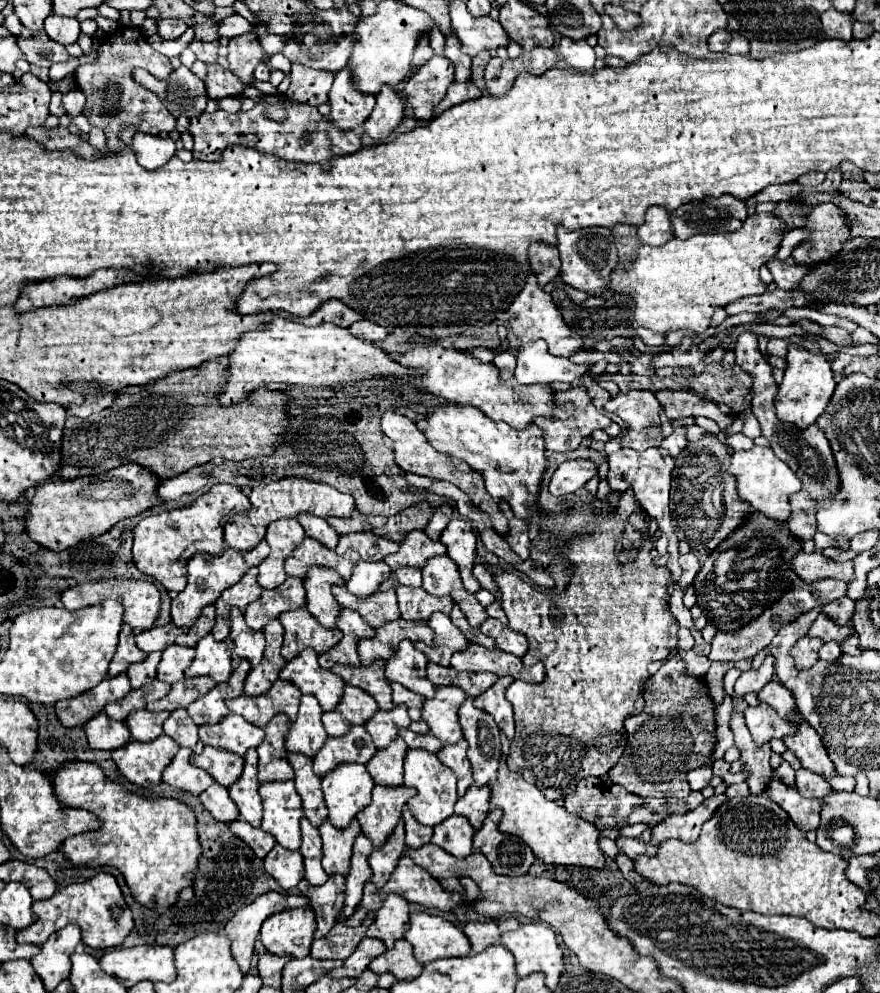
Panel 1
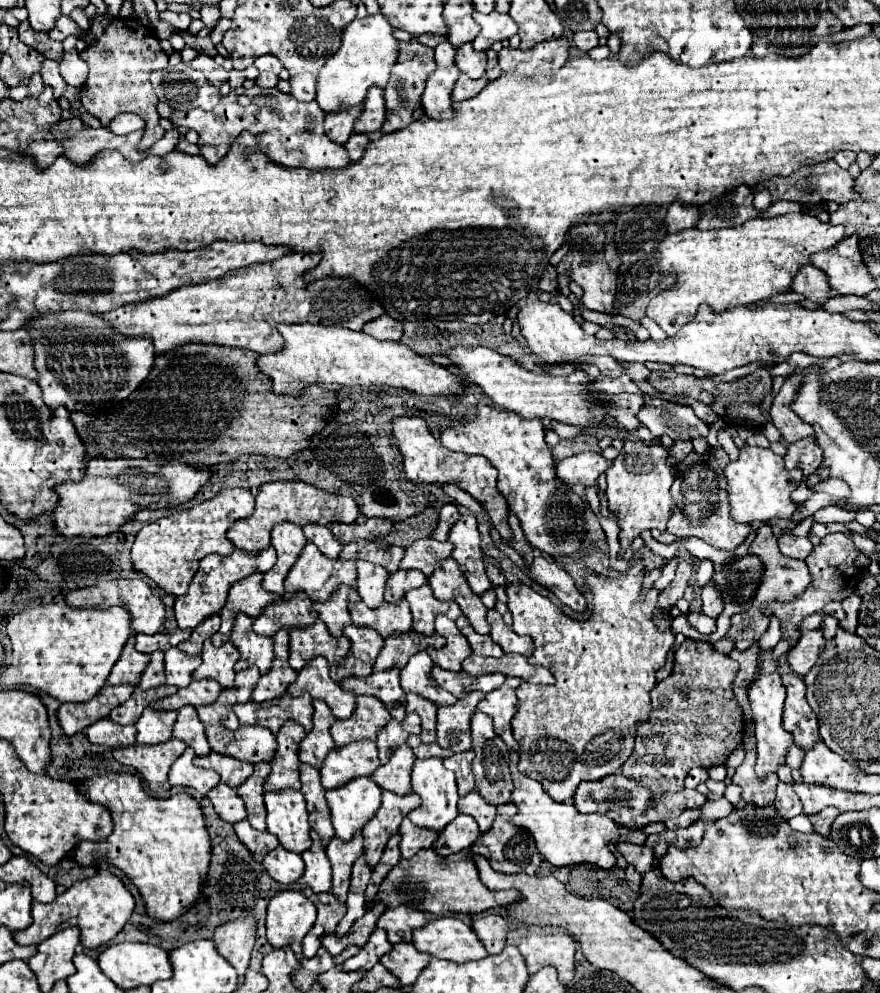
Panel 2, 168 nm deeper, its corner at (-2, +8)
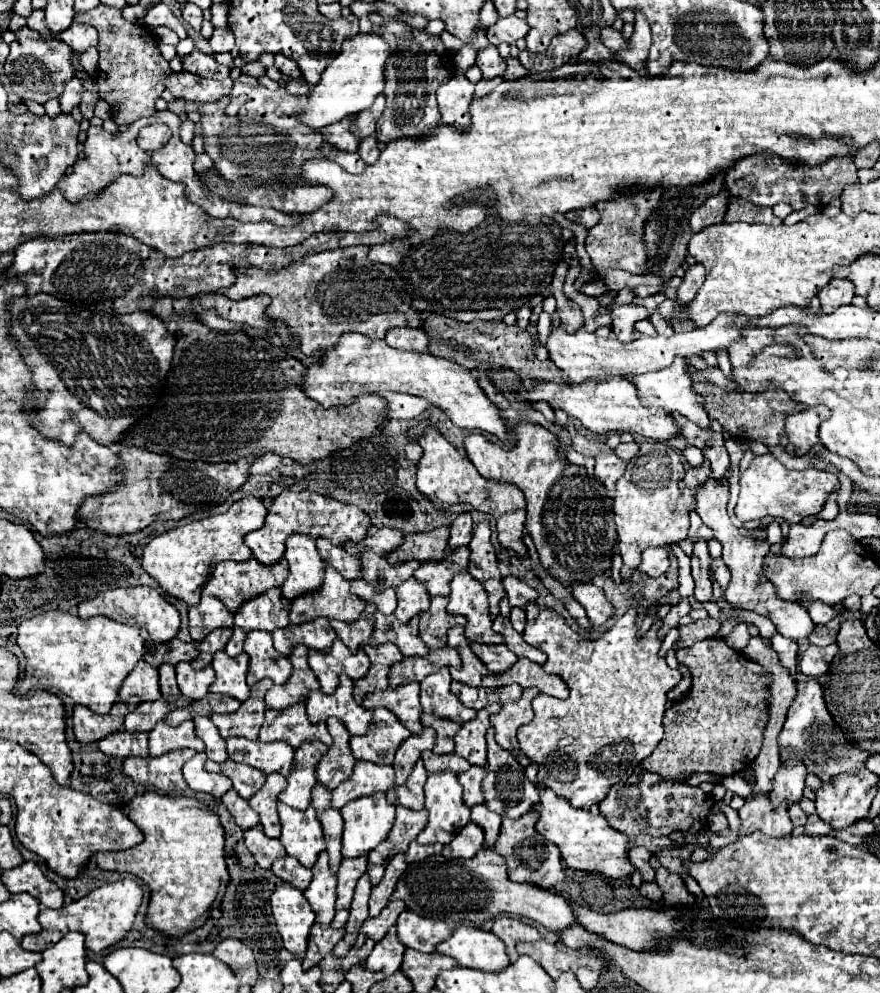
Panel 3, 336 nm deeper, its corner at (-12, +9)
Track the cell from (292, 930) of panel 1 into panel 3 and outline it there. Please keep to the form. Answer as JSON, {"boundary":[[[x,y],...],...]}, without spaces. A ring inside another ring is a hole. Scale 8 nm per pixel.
{"boundary":[[[283,884],[271,894],[271,910],[277,930],[283,938],[283,946],[297,958],[303,958],[309,930],[315,924],[315,912],[311,910],[303,892]]]}

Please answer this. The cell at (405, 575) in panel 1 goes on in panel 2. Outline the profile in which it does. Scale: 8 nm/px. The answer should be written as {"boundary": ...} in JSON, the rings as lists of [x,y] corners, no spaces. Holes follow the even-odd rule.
{"boundary":[[[399,569],[397,573],[389,575],[387,579],[386,588],[389,589],[391,595],[391,601],[387,602],[399,603],[399,601],[405,597],[407,591],[417,589],[417,587],[421,587],[421,585],[425,585],[425,583],[427,583],[427,577],[425,577],[423,573]]]}

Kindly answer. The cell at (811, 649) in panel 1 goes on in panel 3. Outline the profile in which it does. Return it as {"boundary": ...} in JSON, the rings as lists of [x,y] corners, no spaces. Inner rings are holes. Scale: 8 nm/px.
{"boundary":[[[831,644],[831,646],[809,646],[803,656],[801,656],[801,662],[799,662],[799,668],[803,674],[807,676],[821,676],[827,672],[829,668],[829,662],[833,660],[833,656],[837,654],[837,644]]]}

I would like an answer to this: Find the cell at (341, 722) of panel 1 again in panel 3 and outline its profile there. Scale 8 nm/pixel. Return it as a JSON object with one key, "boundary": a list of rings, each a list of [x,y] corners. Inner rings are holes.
{"boundary":[[[387,708],[373,712],[371,726],[363,736],[351,736],[351,752],[357,760],[391,764],[397,746],[409,736],[409,730]]]}

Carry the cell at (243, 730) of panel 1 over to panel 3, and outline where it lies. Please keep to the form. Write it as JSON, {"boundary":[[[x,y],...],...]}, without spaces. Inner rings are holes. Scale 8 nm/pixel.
{"boundary":[[[231,736],[227,738],[227,754],[231,760],[259,768],[265,774],[281,772],[283,776],[287,776],[293,764],[293,748],[281,740],[259,742]]]}

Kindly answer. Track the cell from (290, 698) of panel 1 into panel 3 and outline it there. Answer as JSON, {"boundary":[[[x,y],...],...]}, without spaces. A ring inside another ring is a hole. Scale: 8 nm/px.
{"boundary":[[[299,702],[295,706],[289,706],[285,710],[271,710],[267,716],[275,716],[273,722],[265,722],[259,730],[261,742],[273,742],[283,740],[291,748],[301,746],[305,740],[321,740],[327,746],[331,746],[331,734],[327,732],[325,722],[311,724],[305,714],[305,704]]]}

